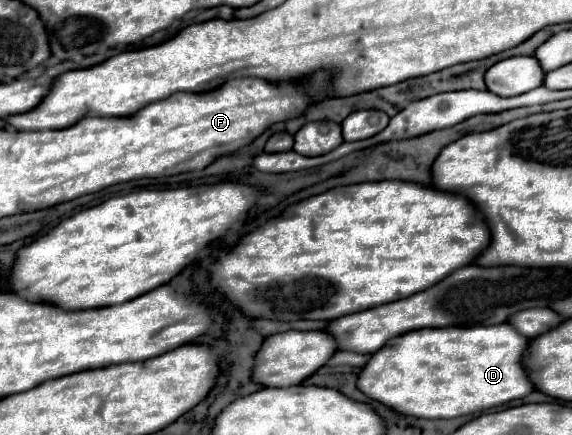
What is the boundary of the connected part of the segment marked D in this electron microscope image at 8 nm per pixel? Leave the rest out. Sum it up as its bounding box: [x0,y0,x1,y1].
[357,323,535,419]

